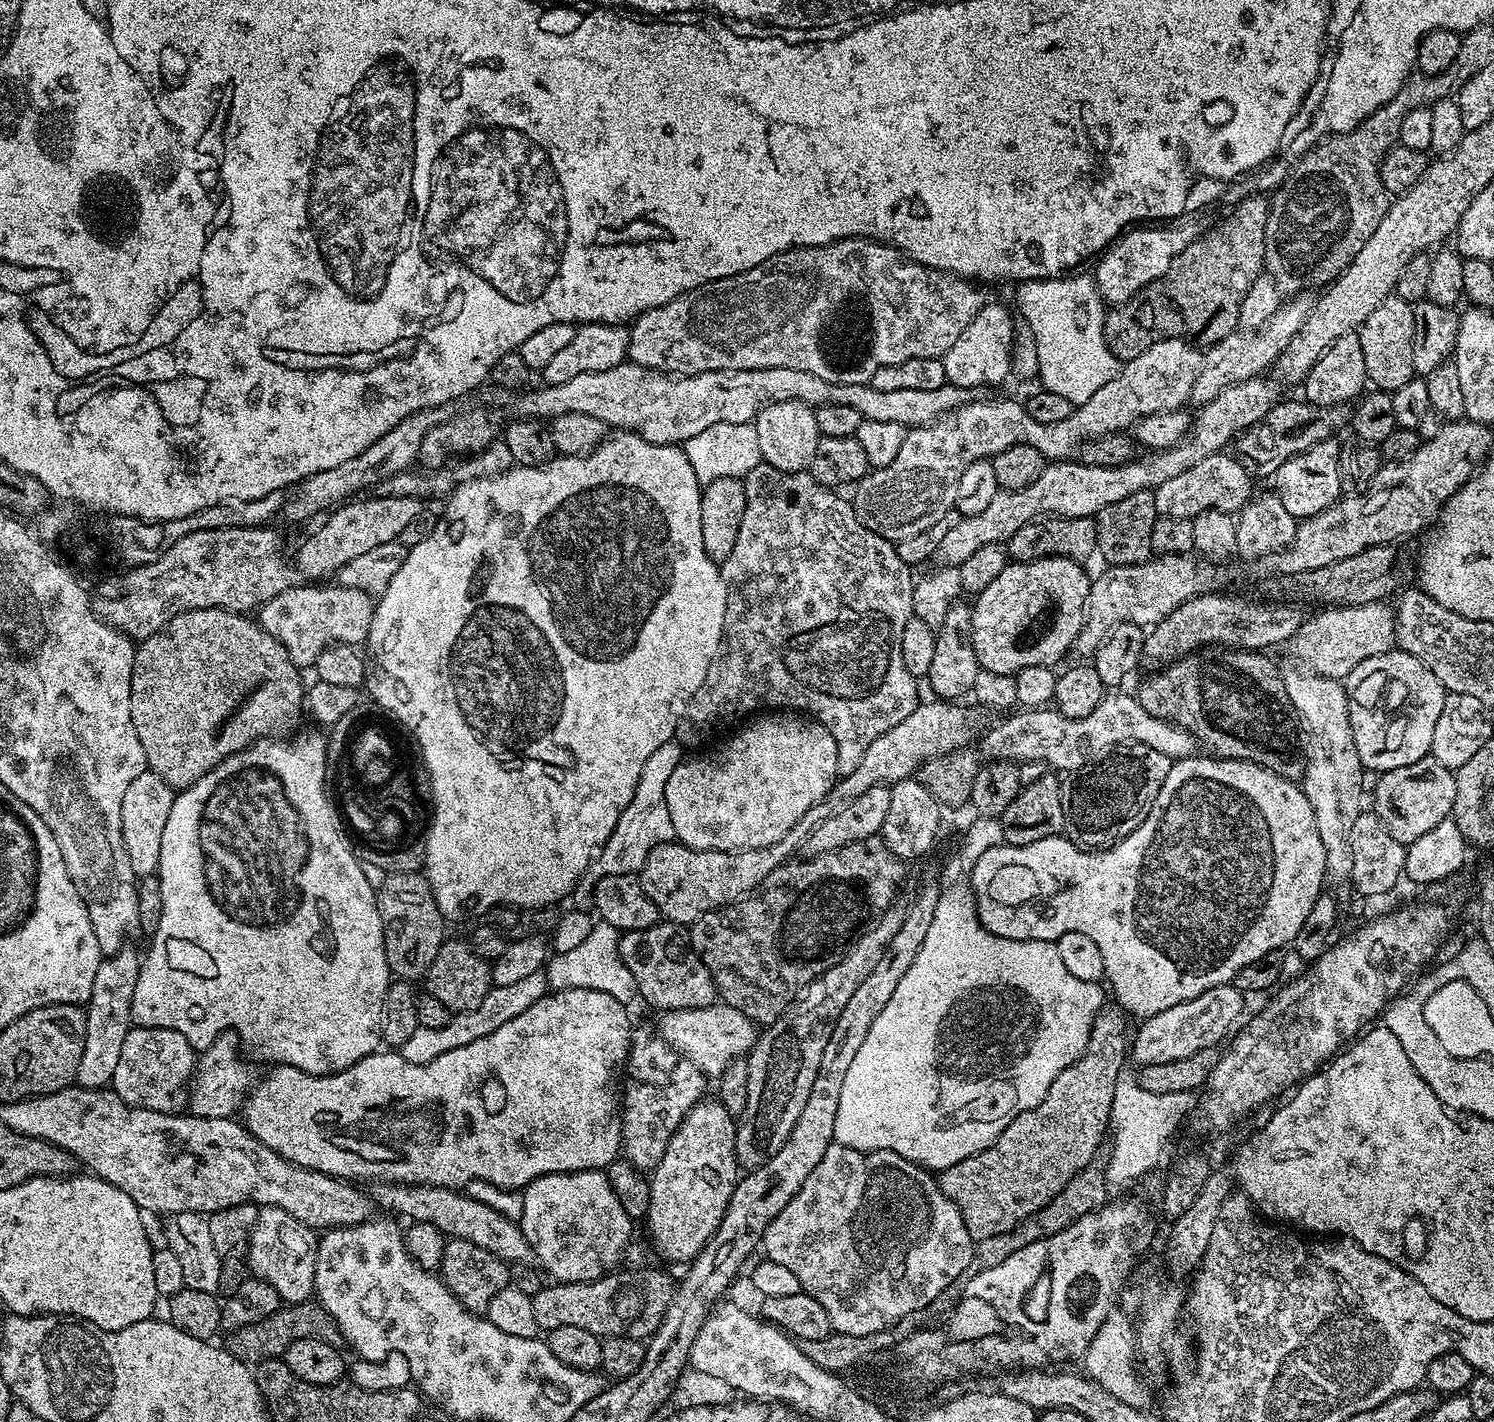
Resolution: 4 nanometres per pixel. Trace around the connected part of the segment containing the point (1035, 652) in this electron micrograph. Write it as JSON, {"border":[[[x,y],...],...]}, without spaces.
{"border":[[[1057,556],[1025,564],[1010,562],[1002,574],[998,574],[998,578],[986,586],[986,590],[979,592],[972,604],[970,635],[981,669],[1015,676],[1017,672],[1026,670],[1026,666],[1056,666],[1073,649],[1084,625],[1084,607],[1090,583],[1090,576],[1080,568],[1083,567],[1077,561]]]}

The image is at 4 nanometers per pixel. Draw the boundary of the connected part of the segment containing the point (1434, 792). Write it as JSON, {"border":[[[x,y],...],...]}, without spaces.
{"border":[[[1426,755],[1410,766],[1398,766],[1398,770],[1381,772],[1375,777],[1376,789],[1370,792],[1370,808],[1377,818],[1390,830],[1394,838],[1405,846],[1412,844],[1422,834],[1434,830],[1438,822],[1449,819],[1456,793],[1456,773],[1442,766],[1433,756]]]}

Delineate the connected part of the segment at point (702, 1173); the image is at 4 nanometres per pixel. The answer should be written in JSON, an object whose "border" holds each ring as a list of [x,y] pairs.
{"border":[[[705,1098],[698,1101],[670,1138],[666,1154],[662,1154],[662,1162],[651,1169],[650,1210],[646,1225],[648,1236],[662,1259],[673,1260],[681,1266],[687,1265],[706,1246],[706,1242],[710,1242],[714,1230],[718,1230],[738,1179],[736,1125],[737,1121],[728,1113],[726,1106],[720,1104],[719,1099]]]}

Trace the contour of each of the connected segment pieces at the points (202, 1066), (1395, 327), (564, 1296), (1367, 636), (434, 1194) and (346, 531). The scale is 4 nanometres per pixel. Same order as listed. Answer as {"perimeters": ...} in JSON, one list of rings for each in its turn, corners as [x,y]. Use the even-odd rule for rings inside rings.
{"perimeters":[[[[226,1031],[196,1058],[196,1070],[186,1089],[186,1108],[193,1116],[202,1118],[232,1118],[241,1111],[242,1105],[253,1087],[252,1072],[240,1057],[242,1041],[238,1033]]],[[[1390,295],[1378,305],[1358,335],[1362,342],[1362,355],[1366,361],[1368,384],[1381,392],[1396,392],[1416,376],[1414,370],[1414,314],[1412,305],[1396,295]]],[[[619,1272],[584,1284],[552,1282],[540,1288],[538,1294],[531,1296],[534,1322],[538,1322],[541,1330],[579,1326],[601,1338],[629,1336],[647,1341],[660,1325],[664,1310],[672,1301],[673,1281],[671,1284],[660,1272]]],[[[1384,602],[1357,604],[1351,608],[1324,606],[1313,616],[1309,615],[1293,634],[1290,647],[1305,669],[1343,681],[1366,658],[1374,658],[1383,652],[1393,651],[1398,635],[1398,616]]],[[[381,1181],[371,1187],[370,1195],[379,1207],[381,1205],[402,1214],[415,1223],[438,1226],[443,1235],[451,1239],[472,1242],[476,1246],[481,1246],[482,1249],[490,1250],[505,1263],[529,1263],[533,1259],[532,1248],[526,1242],[525,1236],[515,1221],[508,1220],[504,1215],[472,1199],[463,1191],[422,1184],[396,1184]]],[[[373,495],[372,500],[362,500],[364,498],[356,498],[351,502],[345,502],[335,510],[327,513],[324,525],[317,532],[312,532],[300,544],[300,549],[296,552],[296,564],[294,560],[294,568],[297,573],[300,572],[304,576],[309,576],[309,581],[320,582],[323,576],[335,577],[342,566],[346,566],[346,562],[350,562],[350,558],[358,558],[358,554],[366,554],[366,550],[374,550],[374,546],[382,546],[391,540],[399,540],[402,530],[409,522],[417,516],[422,510],[421,501],[414,496],[377,496]]]]}

